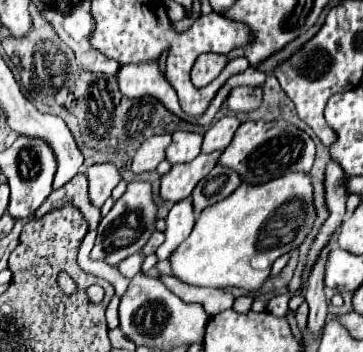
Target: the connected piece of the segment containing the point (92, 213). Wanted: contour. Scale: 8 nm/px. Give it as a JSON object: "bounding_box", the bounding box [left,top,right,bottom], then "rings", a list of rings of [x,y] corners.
{"bounding_box":[35,173,101,229],"rings":[[[83,173],[75,175],[73,181],[69,181],[65,187],[61,187],[57,191],[51,191],[51,195],[45,199],[45,203],[37,209],[35,217],[41,219],[49,211],[53,211],[57,207],[65,207],[65,205],[77,207],[81,211],[81,215],[85,215],[85,221],[89,223],[89,229],[97,229],[101,213],[99,213],[97,207],[93,207],[89,203],[89,197],[87,197],[87,177]]]}

